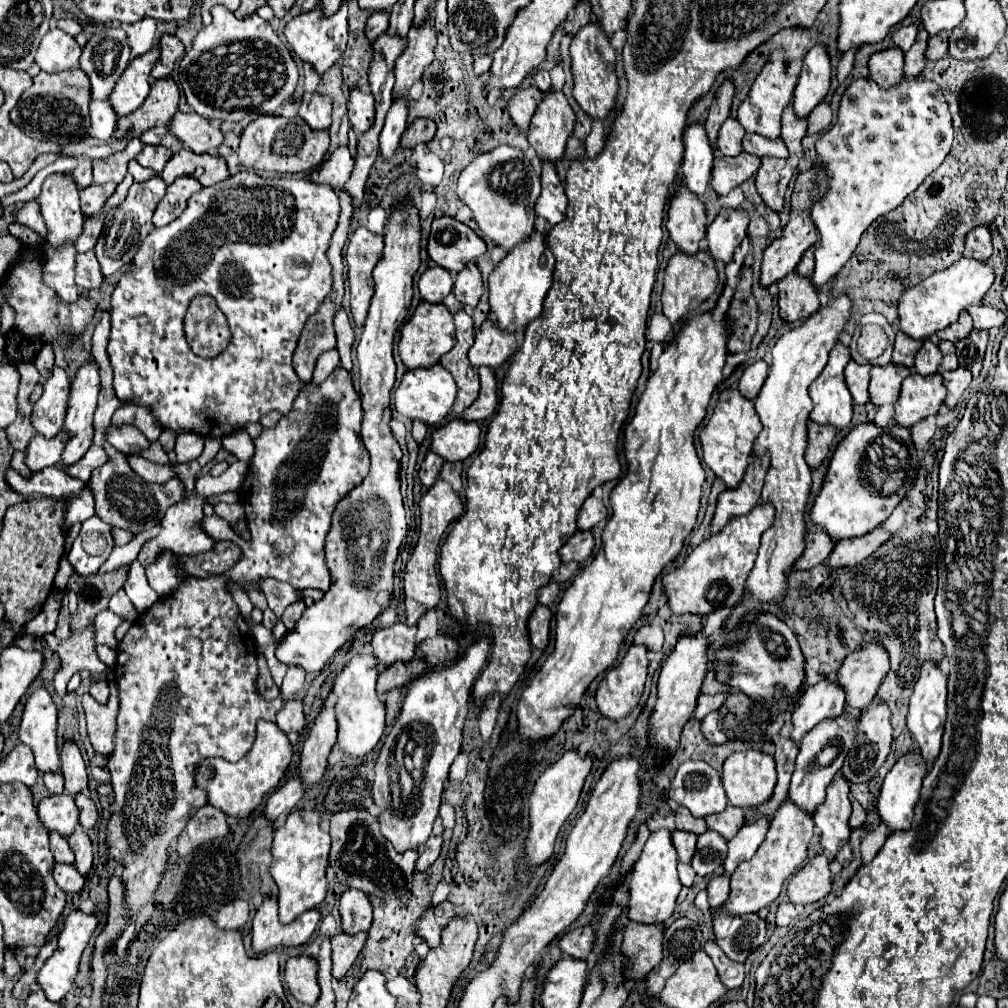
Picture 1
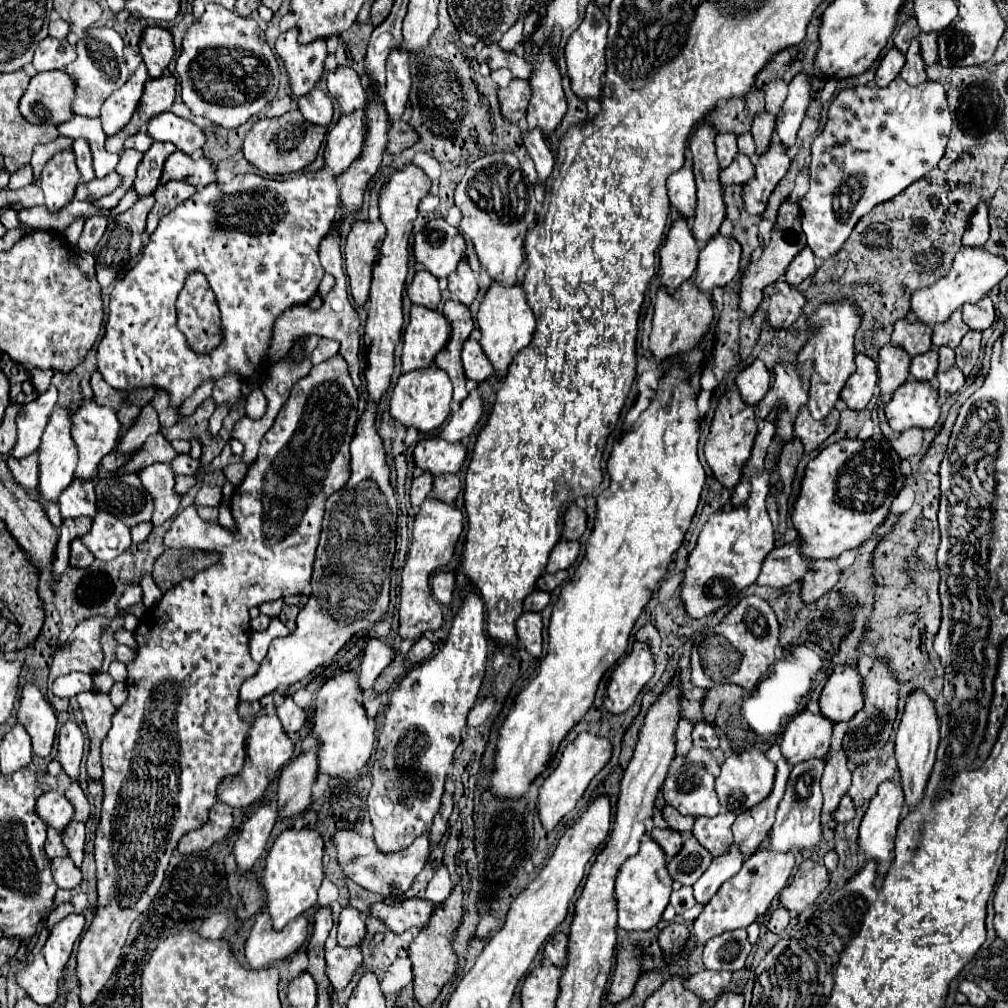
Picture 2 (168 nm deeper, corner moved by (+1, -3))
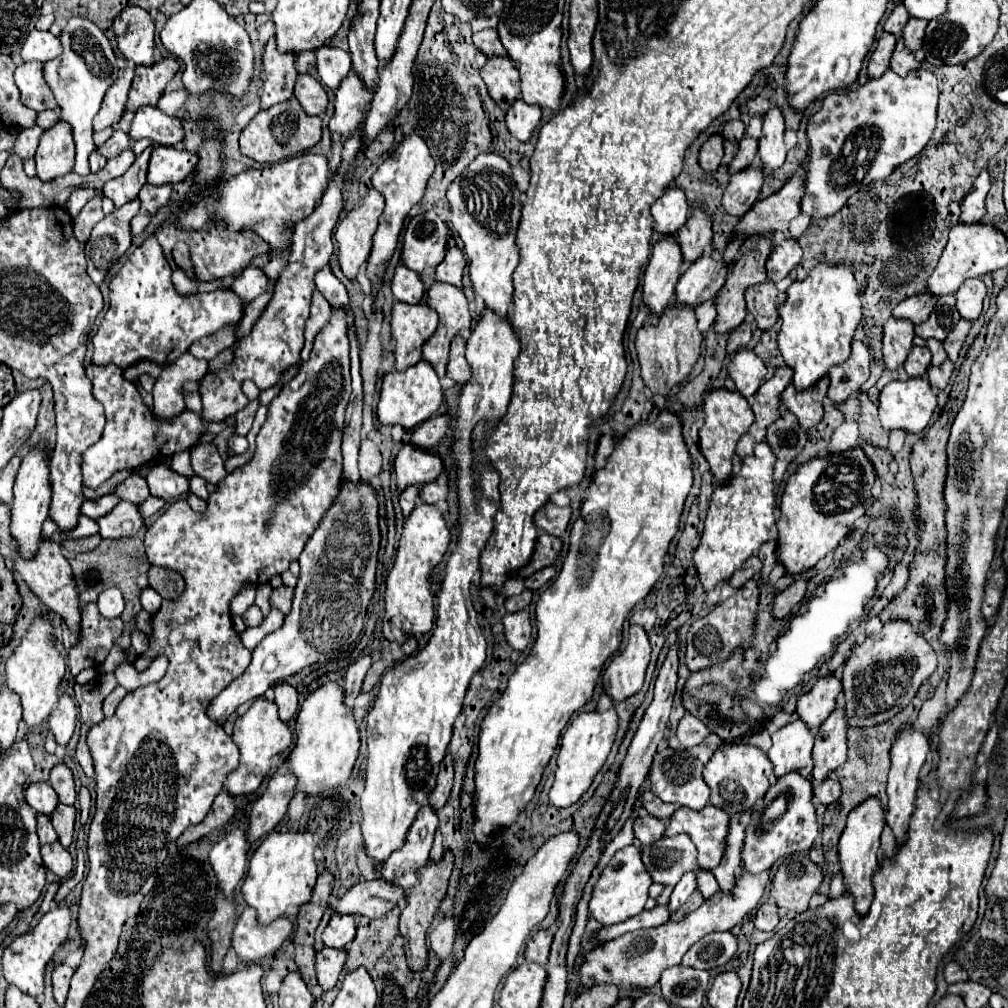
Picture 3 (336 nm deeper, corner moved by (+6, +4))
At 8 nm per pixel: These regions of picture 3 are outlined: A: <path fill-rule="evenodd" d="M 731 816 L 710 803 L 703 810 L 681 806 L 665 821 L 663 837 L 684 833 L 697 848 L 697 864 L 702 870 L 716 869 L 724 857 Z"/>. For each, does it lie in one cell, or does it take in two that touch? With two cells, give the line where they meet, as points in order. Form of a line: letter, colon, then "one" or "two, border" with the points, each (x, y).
A: one

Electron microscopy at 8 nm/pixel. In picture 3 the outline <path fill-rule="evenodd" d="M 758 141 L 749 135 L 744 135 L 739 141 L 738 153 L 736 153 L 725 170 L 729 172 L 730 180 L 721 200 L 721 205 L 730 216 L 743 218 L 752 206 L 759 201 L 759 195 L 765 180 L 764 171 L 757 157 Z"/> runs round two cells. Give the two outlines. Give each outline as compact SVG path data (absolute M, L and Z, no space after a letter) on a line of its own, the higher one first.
M744 135L739 141L738 153L733 156L732 160L729 161L729 164L724 169L729 172L730 176L747 169L748 166L758 160L757 149L758 141L749 135Z
M758 160L747 169L731 175L721 200L725 212L738 219L743 218L759 201L764 180L765 174Z

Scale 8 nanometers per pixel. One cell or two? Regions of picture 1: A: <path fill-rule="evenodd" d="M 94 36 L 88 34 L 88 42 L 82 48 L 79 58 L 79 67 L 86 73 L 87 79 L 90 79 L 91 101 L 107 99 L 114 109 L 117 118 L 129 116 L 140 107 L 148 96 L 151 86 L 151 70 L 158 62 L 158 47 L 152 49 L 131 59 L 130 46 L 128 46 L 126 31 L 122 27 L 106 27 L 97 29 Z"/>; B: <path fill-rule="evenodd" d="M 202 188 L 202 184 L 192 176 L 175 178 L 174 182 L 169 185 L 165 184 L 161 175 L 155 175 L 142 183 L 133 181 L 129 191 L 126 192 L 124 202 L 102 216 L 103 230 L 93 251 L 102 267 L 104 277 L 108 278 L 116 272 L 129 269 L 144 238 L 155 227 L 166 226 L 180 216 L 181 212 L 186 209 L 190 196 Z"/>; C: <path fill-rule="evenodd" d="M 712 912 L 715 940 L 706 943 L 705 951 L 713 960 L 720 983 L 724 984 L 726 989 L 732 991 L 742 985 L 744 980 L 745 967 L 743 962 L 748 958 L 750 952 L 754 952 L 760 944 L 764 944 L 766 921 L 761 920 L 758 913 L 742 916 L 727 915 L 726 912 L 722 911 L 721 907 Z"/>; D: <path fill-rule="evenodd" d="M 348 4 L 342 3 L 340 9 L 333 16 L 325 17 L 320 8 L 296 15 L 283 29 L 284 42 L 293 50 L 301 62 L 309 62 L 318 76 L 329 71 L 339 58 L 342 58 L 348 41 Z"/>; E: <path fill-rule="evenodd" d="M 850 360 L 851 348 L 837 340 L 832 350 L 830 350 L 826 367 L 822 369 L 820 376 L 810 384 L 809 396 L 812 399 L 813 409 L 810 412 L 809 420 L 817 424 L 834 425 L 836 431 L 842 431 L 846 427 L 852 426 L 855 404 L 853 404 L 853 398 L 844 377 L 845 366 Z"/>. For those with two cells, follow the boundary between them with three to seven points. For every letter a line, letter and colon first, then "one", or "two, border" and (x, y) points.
A: two, border (131, 61), (116, 80), (107, 99)
B: two, border (167, 185), (151, 217), (151, 224), (154, 227)
C: two, border (714, 940), (714, 943), (728, 958), (742, 963)
D: one
E: one

